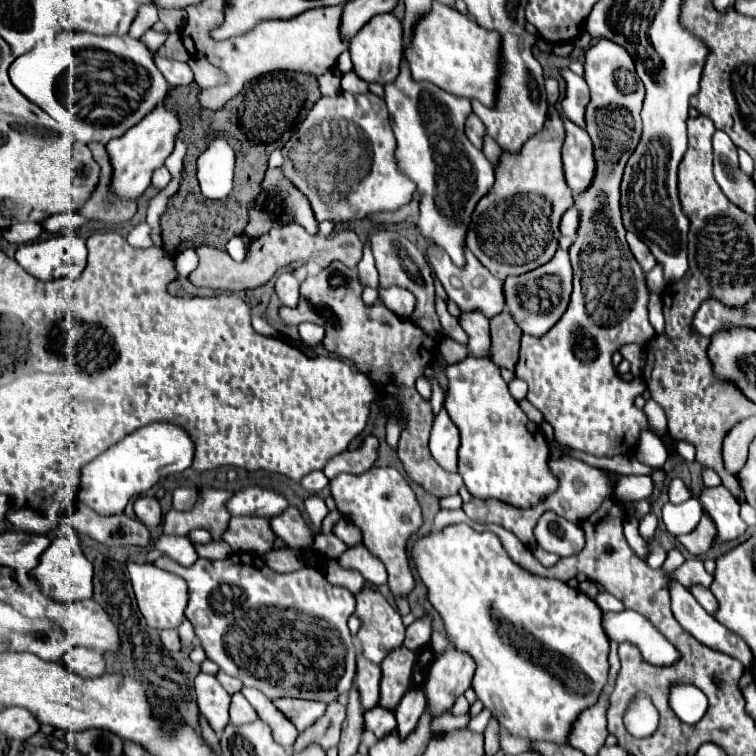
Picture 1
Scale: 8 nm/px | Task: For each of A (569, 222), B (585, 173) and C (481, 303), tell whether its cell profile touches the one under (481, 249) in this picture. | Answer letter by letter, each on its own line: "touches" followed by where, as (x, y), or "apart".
A: touches (560, 219)
B: touches (561, 154)
C: touches (482, 263)

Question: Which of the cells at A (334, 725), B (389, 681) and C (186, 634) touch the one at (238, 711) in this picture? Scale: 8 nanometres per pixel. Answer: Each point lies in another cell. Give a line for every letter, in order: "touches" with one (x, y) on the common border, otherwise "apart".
A: apart
B: apart
C: apart

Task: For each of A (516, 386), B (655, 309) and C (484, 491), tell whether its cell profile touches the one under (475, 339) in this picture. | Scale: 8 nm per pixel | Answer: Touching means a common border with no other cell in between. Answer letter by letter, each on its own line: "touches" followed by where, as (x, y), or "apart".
A: apart
B: apart
C: touches (477, 356)

